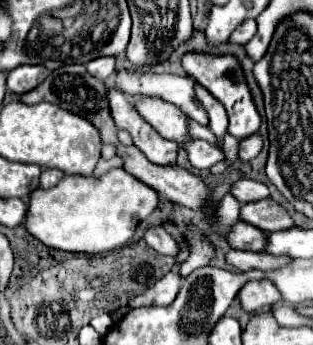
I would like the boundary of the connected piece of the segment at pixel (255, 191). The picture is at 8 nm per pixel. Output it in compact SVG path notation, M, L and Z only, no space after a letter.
M239 179L231 185L231 191L229 191L239 203L251 203L251 201L259 201L259 199L265 199L269 197L269 189L267 185L259 183L259 181L253 181L253 179Z

